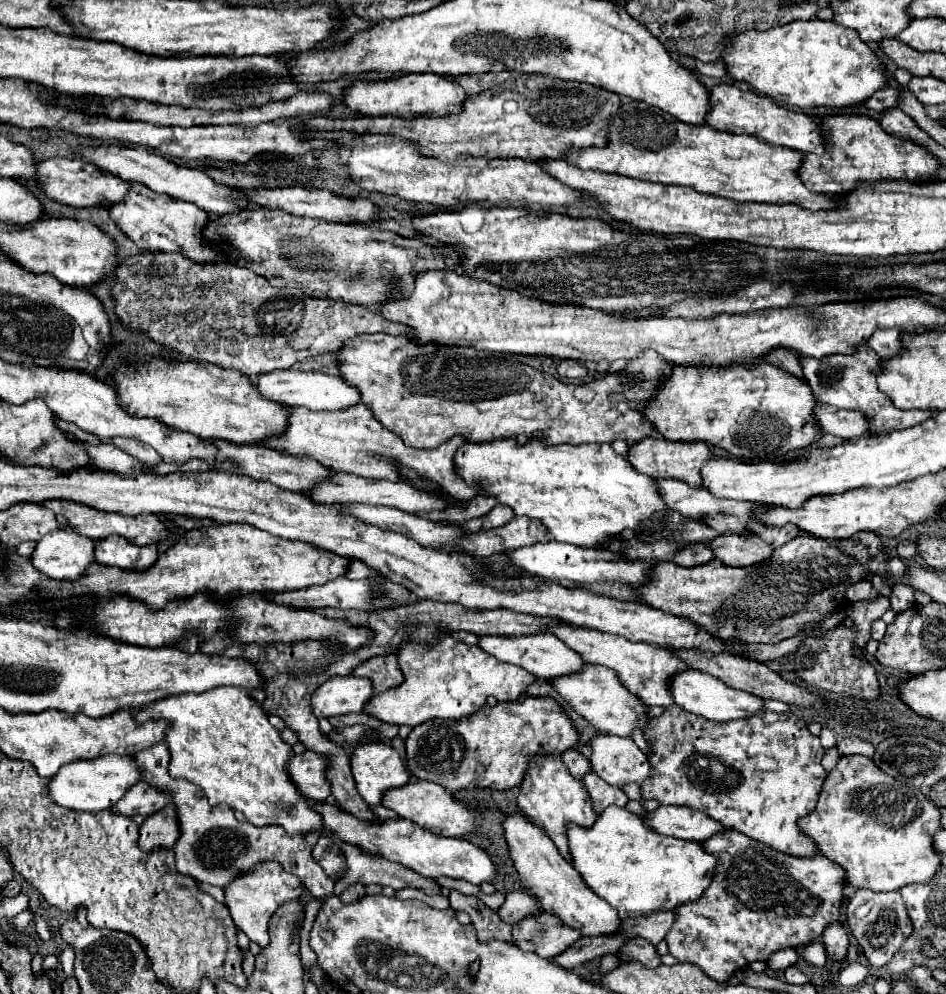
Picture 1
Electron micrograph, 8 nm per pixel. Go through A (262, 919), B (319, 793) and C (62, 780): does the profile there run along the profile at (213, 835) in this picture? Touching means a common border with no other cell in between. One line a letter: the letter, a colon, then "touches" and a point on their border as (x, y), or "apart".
A: touches (266, 861)
B: apart
C: touches (138, 766)

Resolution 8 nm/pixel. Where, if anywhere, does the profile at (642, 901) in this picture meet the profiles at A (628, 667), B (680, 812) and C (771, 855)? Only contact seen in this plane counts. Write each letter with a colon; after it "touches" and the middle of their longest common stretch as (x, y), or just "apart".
A: apart
B: touches (668, 835)
C: touches (711, 877)

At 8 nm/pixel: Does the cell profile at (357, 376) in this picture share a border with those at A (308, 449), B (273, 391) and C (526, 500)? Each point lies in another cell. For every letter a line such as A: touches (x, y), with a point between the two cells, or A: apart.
A: touches (403, 439)
B: touches (352, 385)
C: touches (536, 438)

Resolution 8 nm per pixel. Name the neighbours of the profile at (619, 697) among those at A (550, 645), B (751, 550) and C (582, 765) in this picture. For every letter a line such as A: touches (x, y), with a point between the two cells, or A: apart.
A: touches (570, 673)
B: apart
C: apart

